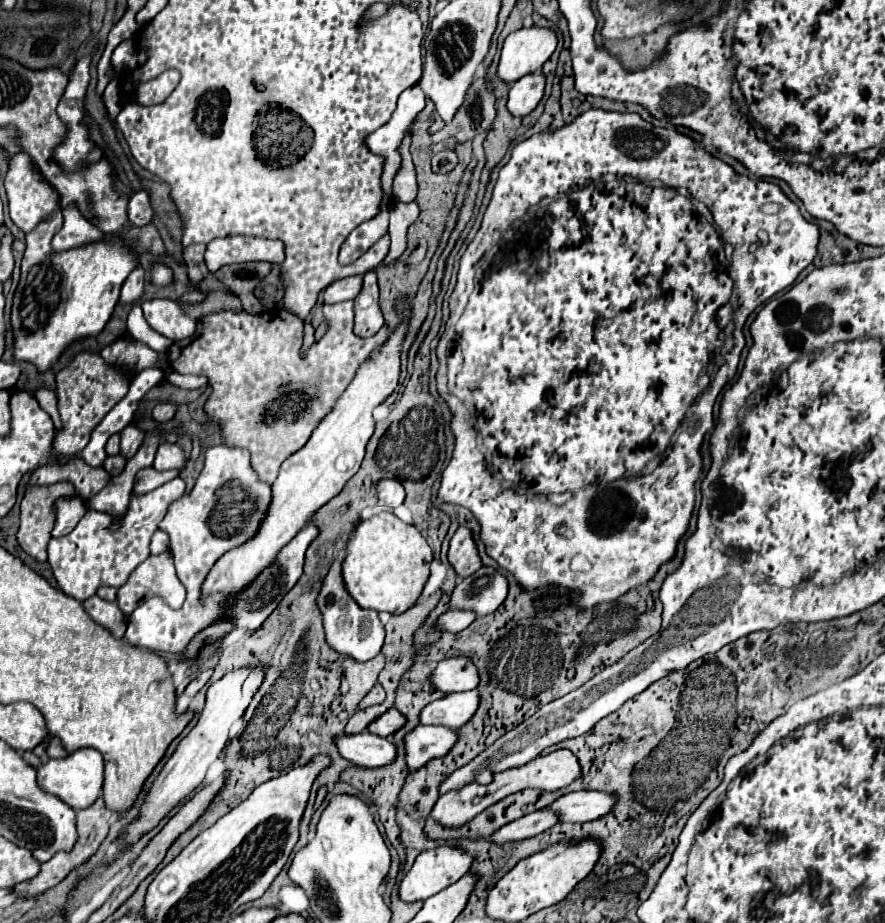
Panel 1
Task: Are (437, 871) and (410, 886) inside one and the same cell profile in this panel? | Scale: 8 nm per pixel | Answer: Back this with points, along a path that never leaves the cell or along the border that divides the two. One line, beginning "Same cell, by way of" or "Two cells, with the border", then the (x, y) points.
Same cell, by way of (424, 876)

